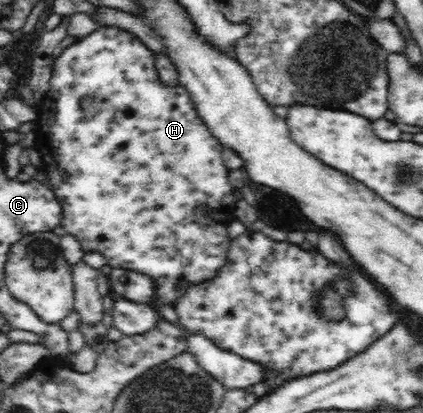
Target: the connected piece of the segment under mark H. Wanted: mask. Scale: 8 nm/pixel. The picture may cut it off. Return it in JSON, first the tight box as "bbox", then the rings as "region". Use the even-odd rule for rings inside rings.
{"bbox":[36,26,236,306],"region":[[[100,26],[85,38],[77,39],[66,47],[63,52],[51,64],[49,92],[37,106],[36,123],[39,127],[39,143],[36,149],[41,153],[45,174],[49,186],[61,203],[63,218],[61,226],[72,234],[80,242],[84,252],[100,252],[107,259],[106,264],[112,268],[121,267],[127,270],[143,273],[153,279],[156,285],[157,299],[154,306],[174,305],[180,293],[177,287],[181,280],[186,280],[189,285],[197,285],[201,281],[211,280],[226,263],[229,245],[232,239],[229,237],[227,227],[236,219],[236,203],[233,193],[235,189],[229,183],[229,170],[225,166],[222,152],[224,146],[215,138],[202,118],[197,114],[196,108],[190,99],[185,87],[177,85],[169,87],[163,84],[155,65],[153,64],[155,52],[153,52],[139,37],[132,32],[127,32],[116,26]],[[83,98],[89,98],[93,103],[90,109],[80,109]]]}

